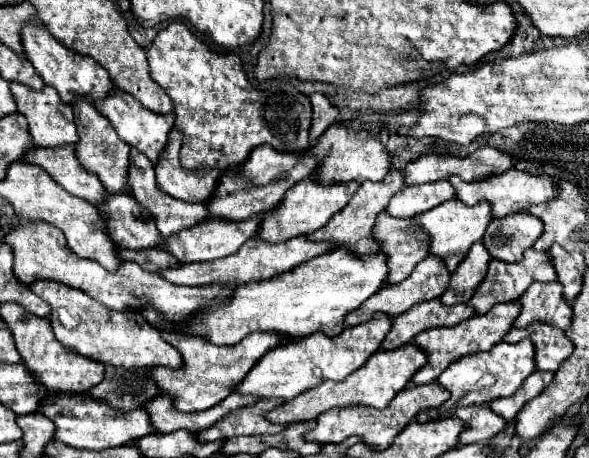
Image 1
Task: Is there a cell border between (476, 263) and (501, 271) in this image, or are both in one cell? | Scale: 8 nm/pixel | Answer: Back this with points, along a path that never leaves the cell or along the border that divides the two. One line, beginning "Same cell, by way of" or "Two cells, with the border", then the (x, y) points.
Two cells, with the border (465, 303), (468, 297), (471, 297), (472, 293), (479, 287), (480, 281), (483, 281), (489, 262), (492, 259)

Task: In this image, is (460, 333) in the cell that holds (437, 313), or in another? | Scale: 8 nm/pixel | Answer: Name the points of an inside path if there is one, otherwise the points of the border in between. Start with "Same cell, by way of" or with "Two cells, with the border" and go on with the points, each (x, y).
Two cells, with the border (413, 342), (415, 336), (425, 330), (450, 328), (476, 315)

